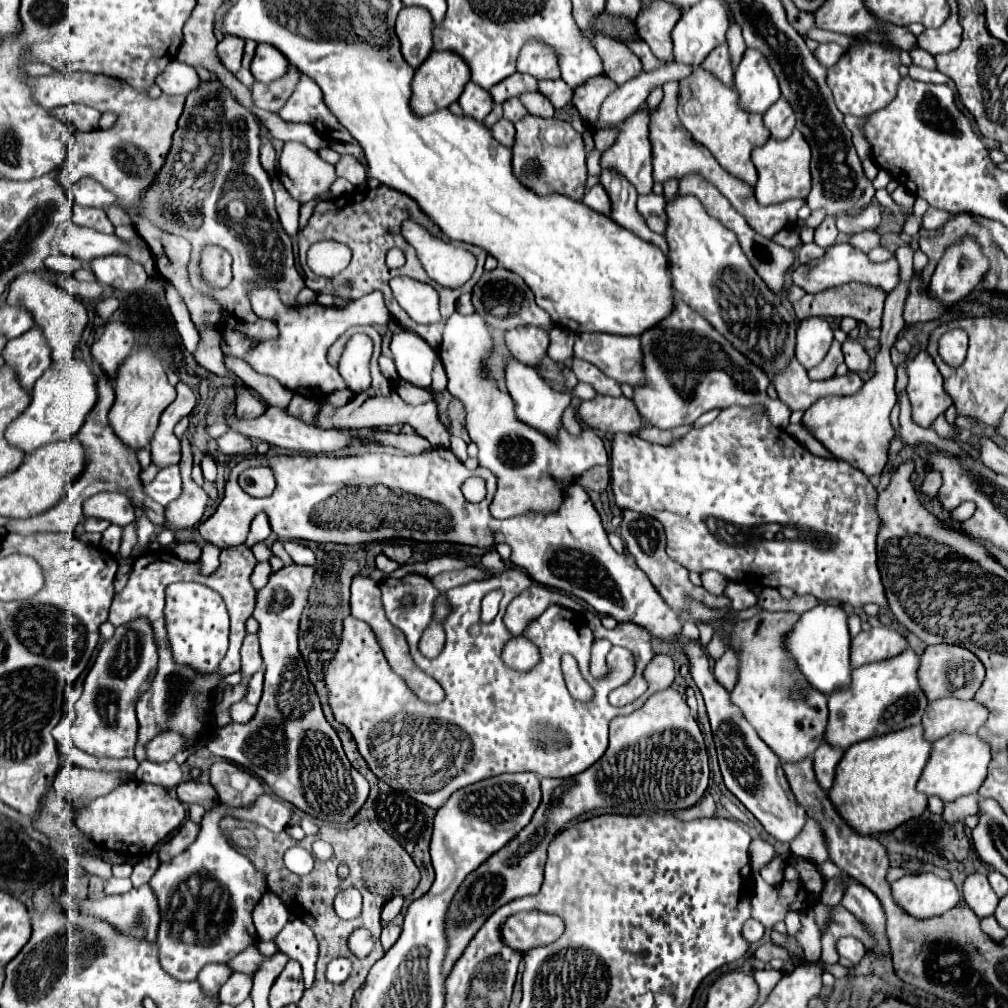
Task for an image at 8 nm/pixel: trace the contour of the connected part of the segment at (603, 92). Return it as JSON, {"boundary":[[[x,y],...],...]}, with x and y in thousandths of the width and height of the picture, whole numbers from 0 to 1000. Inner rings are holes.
{"boundary":[[[603,75],[587,77],[569,89],[569,105],[585,125],[591,121],[595,103],[607,89],[611,89],[611,83]]]}

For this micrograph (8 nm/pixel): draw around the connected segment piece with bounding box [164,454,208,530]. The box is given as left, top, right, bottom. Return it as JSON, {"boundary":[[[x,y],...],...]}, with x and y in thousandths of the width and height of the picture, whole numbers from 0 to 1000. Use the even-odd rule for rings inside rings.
{"boundary":[[[185,450],[181,452],[179,466],[181,466],[181,478],[183,478],[181,490],[173,498],[169,498],[163,506],[163,512],[167,514],[167,522],[175,522],[175,526],[183,526],[198,520],[206,500],[206,490],[200,486],[200,482],[192,480],[188,474],[190,452],[185,452]]]}

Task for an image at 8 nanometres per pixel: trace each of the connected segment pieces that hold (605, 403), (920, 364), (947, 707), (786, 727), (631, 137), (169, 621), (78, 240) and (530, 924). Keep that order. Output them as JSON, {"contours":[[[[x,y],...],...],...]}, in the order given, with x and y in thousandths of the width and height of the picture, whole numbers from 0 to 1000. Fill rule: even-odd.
{"contours":[[[[591,393],[589,397],[577,399],[575,403],[575,415],[585,423],[593,425],[597,429],[623,429],[631,431],[637,423],[637,415],[629,403],[627,397],[615,393]]],[[[913,349],[901,359],[901,395],[905,401],[905,415],[911,423],[923,425],[925,419],[944,403],[942,393],[937,387],[935,373],[925,359],[923,351]]],[[[933,692],[921,698],[915,710],[917,732],[921,736],[929,736],[942,726],[958,726],[968,728],[970,722],[978,716],[980,704],[966,694],[950,694],[950,692]]],[[[752,607],[744,615],[730,617],[722,633],[732,649],[732,677],[724,692],[776,756],[806,750],[817,736],[821,716],[821,690],[798,677],[790,655],[780,647],[780,629],[786,627],[792,613],[794,609],[788,607]]],[[[633,111],[619,121],[613,123],[615,135],[609,141],[605,149],[597,153],[597,165],[607,167],[621,175],[621,179],[633,188],[633,192],[645,192],[647,190],[647,149],[643,141],[643,111]]],[[[196,577],[169,579],[163,609],[173,657],[194,665],[196,671],[218,669],[218,657],[226,645],[226,607],[218,589]]],[[[69,222],[63,228],[58,244],[63,252],[75,254],[83,262],[91,260],[91,256],[103,256],[105,252],[123,252],[133,260],[139,260],[147,268],[147,272],[153,272],[153,256],[149,250],[129,246],[125,240],[119,240],[115,234],[99,232],[91,226],[79,226]]],[[[514,905],[506,909],[498,921],[500,933],[506,940],[522,944],[528,938],[546,937],[560,925],[560,913],[540,905]]]]}

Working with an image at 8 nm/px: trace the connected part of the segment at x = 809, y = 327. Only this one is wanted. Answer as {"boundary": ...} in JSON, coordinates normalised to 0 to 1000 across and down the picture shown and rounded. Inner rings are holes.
{"boundary":[[[813,313],[798,315],[790,329],[790,357],[800,365],[813,361],[825,341],[825,323]]]}

